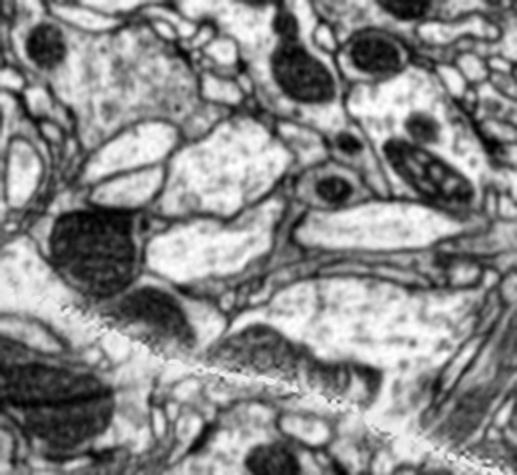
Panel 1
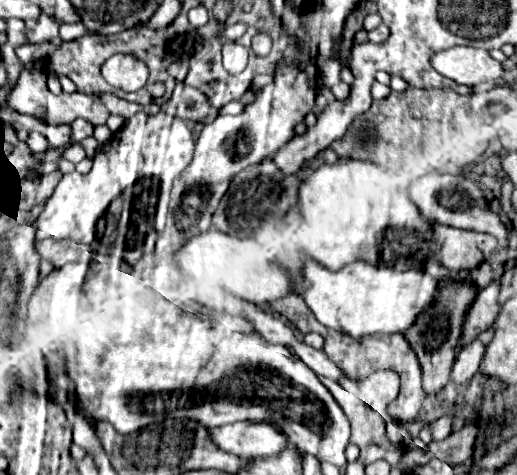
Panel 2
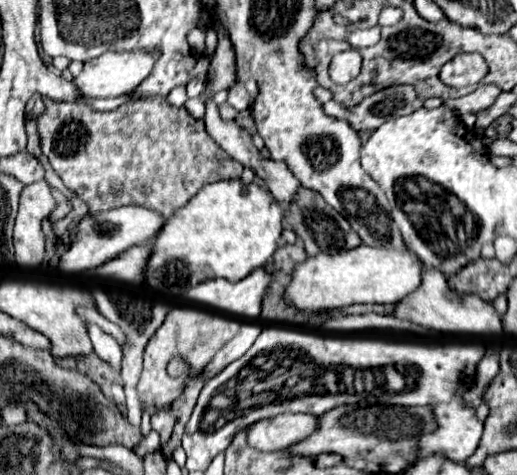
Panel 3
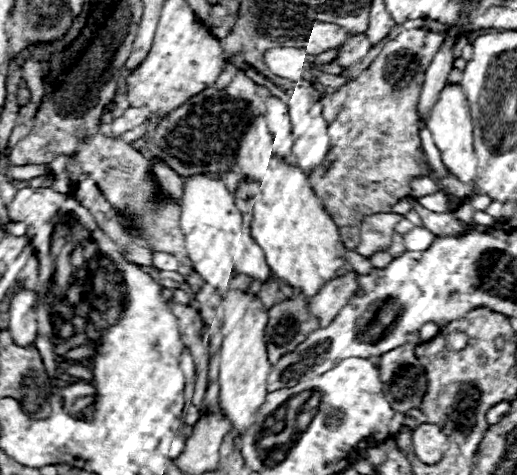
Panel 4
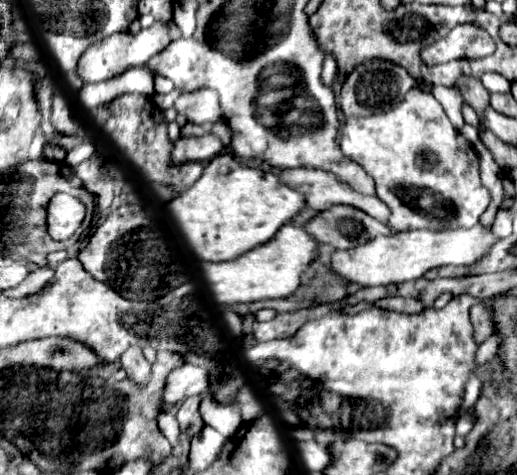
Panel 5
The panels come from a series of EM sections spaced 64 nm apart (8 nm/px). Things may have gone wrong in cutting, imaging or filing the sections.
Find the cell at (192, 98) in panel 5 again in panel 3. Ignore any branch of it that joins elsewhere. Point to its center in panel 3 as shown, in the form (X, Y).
(238, 98)

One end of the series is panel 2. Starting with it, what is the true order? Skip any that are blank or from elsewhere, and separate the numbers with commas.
2, 3, 4, 1, 5

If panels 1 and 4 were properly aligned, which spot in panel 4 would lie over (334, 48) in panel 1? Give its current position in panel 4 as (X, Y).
(416, 346)

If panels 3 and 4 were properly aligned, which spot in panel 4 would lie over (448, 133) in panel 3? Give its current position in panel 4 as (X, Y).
(355, 436)

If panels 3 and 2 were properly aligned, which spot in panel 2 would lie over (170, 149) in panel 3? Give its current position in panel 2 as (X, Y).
(405, 128)

